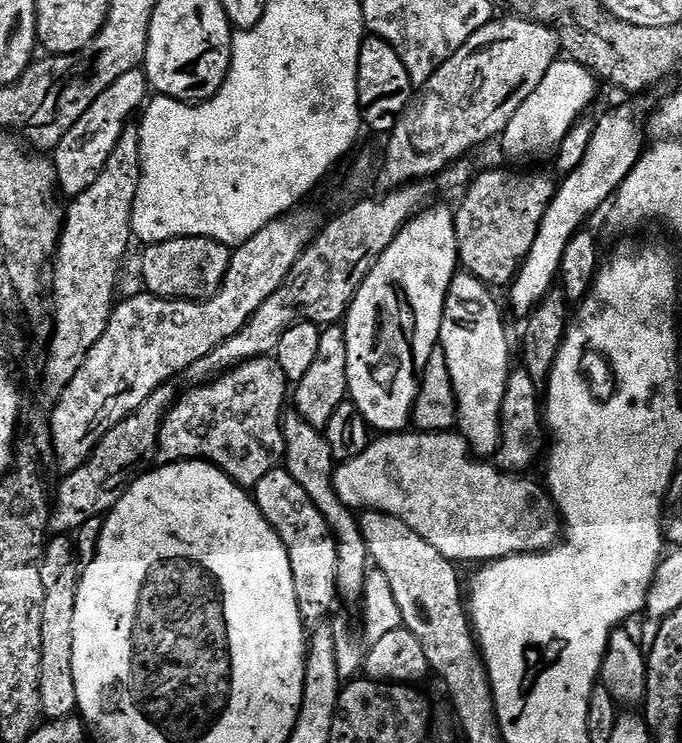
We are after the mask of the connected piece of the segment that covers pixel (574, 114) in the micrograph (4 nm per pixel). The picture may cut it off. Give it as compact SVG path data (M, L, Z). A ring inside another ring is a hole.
M557 62L542 78L538 90L518 106L514 118L502 133L504 156L508 160L540 160L557 151L567 134L585 115L596 96L598 80L593 73L575 62ZM584 112L584 113L583 113Z

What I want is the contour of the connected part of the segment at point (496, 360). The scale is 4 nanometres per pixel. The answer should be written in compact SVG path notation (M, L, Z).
M457 274L450 282L450 290L446 294L444 313L440 323L440 343L438 345L439 351L444 353L444 362L448 367L453 394L456 396L456 418L459 435L464 437L469 449L480 458L495 457L500 445L500 411L502 410L504 387L510 371L510 365L508 365L508 336L504 333L504 320L500 317L500 308L491 295L495 296L488 285L478 278L467 274Z

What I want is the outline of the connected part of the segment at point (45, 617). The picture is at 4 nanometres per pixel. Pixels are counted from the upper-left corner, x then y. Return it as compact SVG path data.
M70 570L62 574L62 579L46 589L42 606L42 666L40 667L40 711L49 721L69 719L77 711L76 691L74 690L74 602L78 576Z

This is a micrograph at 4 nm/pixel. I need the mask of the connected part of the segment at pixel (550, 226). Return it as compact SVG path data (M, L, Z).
M632 104L612 108L601 120L595 121L585 157L572 173L559 181L550 206L546 206L546 214L542 214L538 234L534 234L534 246L530 246L530 254L526 254L523 266L510 285L512 308L520 318L527 317L553 289L558 280L562 254L577 232L587 225L584 223L588 216L594 215L604 203L607 205L617 189L627 181L630 170L634 170L646 146L640 138L640 132L642 136L641 125L640 128L636 125L636 108Z

